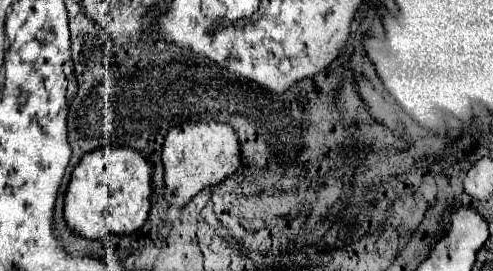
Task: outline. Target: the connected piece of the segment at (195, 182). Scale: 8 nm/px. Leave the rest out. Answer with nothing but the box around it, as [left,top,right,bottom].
[162,123,238,207]

